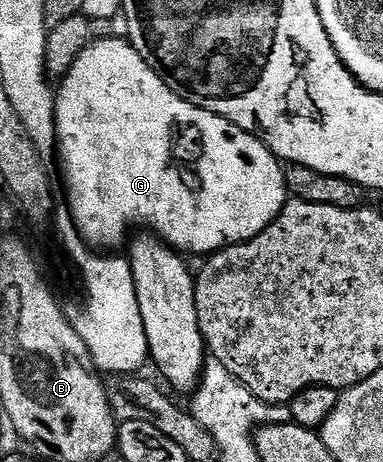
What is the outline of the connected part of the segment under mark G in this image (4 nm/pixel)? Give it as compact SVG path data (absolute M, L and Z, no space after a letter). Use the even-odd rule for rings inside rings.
M107 38L108 40L93 39L82 54L78 54L78 62L70 66L70 70L59 81L56 93L56 140L60 143L60 168L64 171L64 184L68 187L68 208L67 211L80 232L84 243L96 250L116 250L124 239L127 241L128 227L131 224L141 224L141 229L151 230L159 239L163 240L169 248L175 248L181 254L188 252L204 252L211 254L219 252L222 248L228 248L232 244L241 244L258 235L274 218L284 209L290 197L288 187L284 181L284 169L281 161L271 152L256 136L251 136L246 130L234 126L226 118L218 114L210 114L210 110L202 110L186 98L174 94L162 78L149 66L142 54L134 50L134 46L124 38Z

